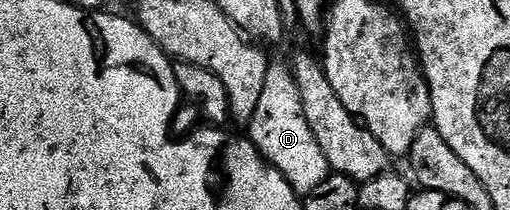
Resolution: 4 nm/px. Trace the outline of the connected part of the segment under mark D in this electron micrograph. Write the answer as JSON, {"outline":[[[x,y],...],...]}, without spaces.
{"outline":[[[288,65],[278,70],[277,67],[270,68],[267,72],[263,96],[259,96],[259,108],[255,108],[255,116],[247,123],[247,130],[249,141],[285,177],[297,194],[310,194],[329,178],[331,171],[327,156],[323,156],[323,148],[319,148],[319,140],[315,140],[315,132],[311,132],[311,124],[307,124],[307,116],[303,116],[299,88]]]}

